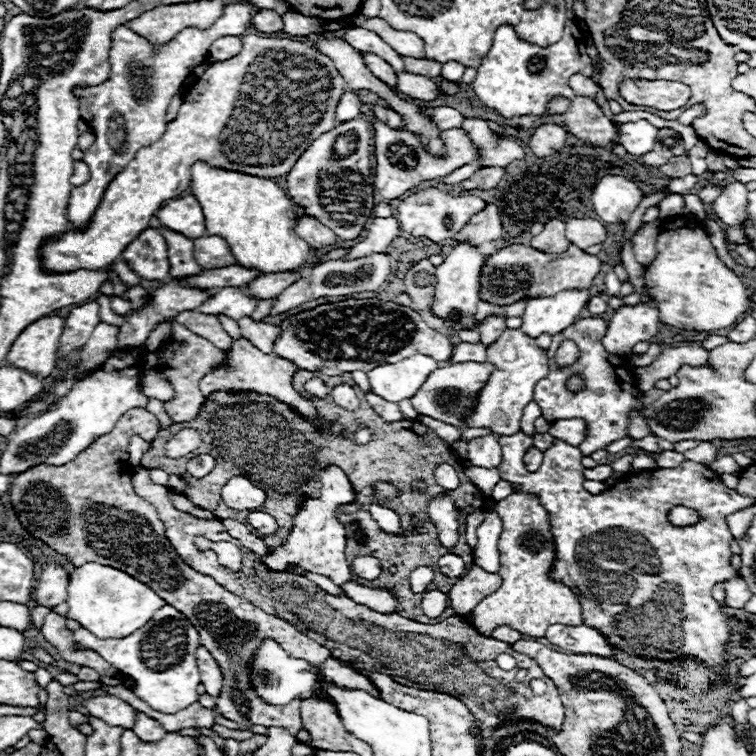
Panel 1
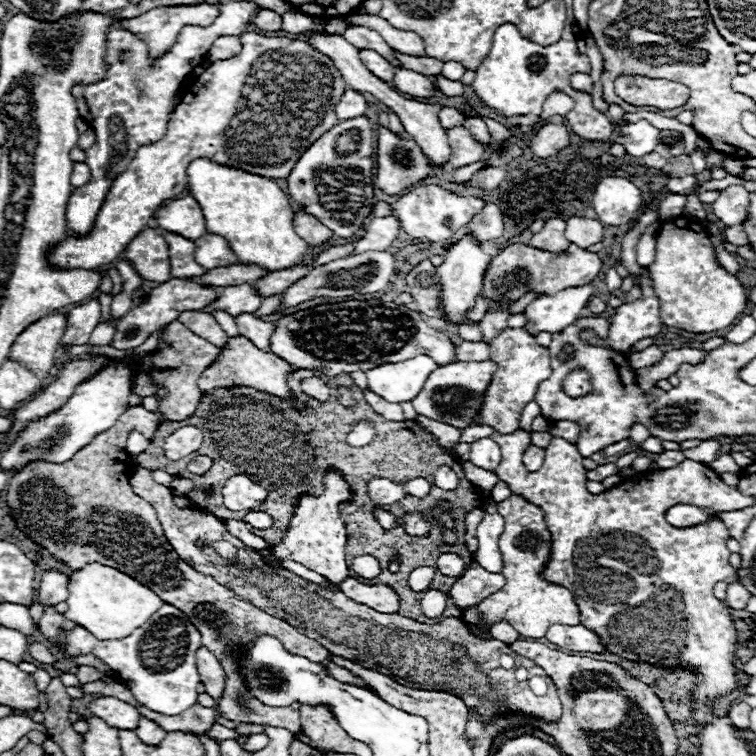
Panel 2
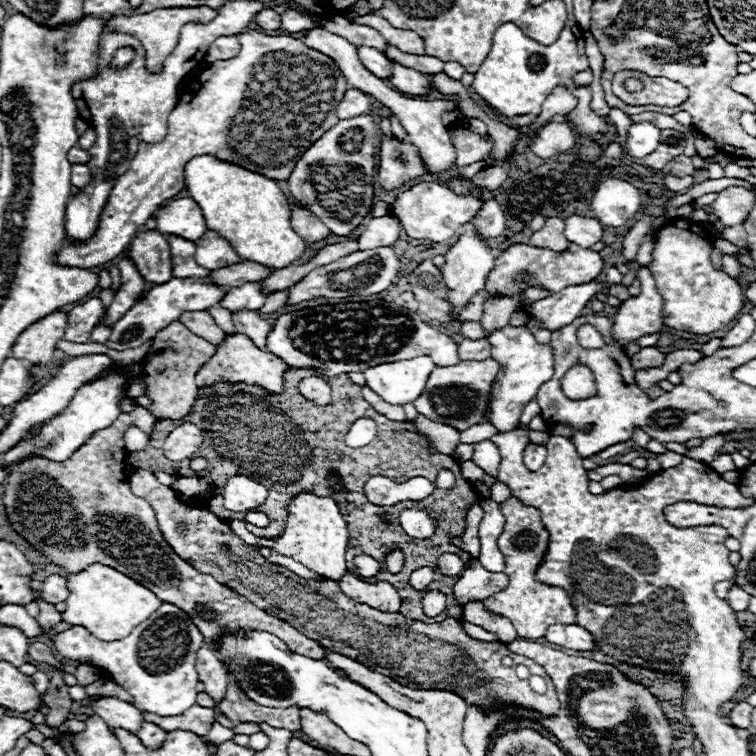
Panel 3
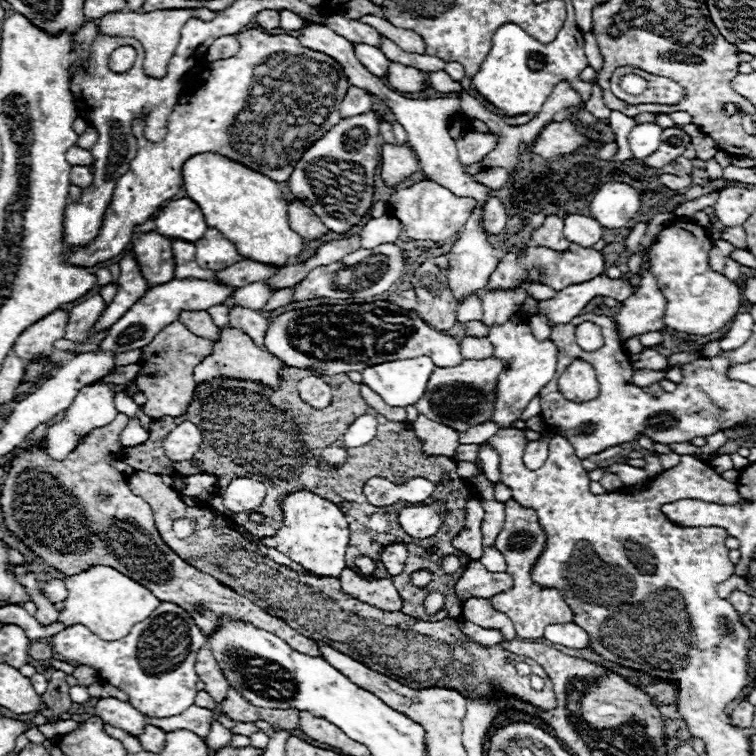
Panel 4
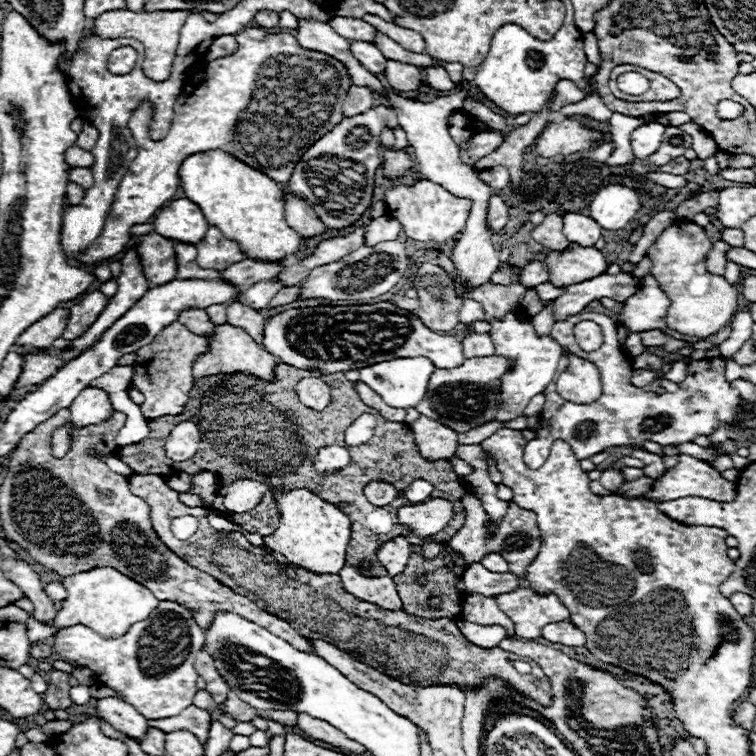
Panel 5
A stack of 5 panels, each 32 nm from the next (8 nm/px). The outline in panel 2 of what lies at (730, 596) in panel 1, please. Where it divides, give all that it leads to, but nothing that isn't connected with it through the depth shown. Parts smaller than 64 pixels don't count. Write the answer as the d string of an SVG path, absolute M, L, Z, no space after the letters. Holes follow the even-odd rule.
M732 582L732 584L728 586L726 604L730 604L730 608L734 608L734 610L744 610L746 604L748 604L748 600L750 600L750 596L752 596L752 594L746 592L746 590L742 588L742 584Z

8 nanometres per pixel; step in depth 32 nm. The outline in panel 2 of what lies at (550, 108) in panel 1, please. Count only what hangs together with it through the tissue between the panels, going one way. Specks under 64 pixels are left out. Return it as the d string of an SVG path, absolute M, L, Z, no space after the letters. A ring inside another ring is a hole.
M558 90L558 92L554 92L554 94L550 94L546 98L546 104L544 104L542 114L540 114L540 122L546 122L554 114L564 116L564 114L568 114L572 110L572 106L574 106L574 100L568 94Z

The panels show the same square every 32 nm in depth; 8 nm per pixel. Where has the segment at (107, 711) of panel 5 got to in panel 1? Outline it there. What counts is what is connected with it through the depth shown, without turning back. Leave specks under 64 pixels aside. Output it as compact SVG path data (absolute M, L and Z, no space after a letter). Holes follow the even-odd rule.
M102 694L102 696L90 698L84 706L88 708L92 716L104 720L110 726L120 726L120 728L130 730L136 722L136 710L116 696Z

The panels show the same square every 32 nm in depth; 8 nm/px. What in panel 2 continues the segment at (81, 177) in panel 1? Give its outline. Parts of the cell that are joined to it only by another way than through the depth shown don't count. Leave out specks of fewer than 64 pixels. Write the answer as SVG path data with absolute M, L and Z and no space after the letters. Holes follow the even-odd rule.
M74 162L72 166L72 186L74 188L80 188L84 184L90 182L90 168L84 164L84 162Z

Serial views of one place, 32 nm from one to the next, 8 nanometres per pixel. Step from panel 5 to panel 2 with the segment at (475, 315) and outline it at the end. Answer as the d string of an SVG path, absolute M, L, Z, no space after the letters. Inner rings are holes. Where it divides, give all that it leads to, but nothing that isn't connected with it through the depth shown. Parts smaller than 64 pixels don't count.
M479 295L476 297L476 302L474 307L466 313L468 319L474 322L480 322L486 311L490 309L490 302L486 300L483 296Z

